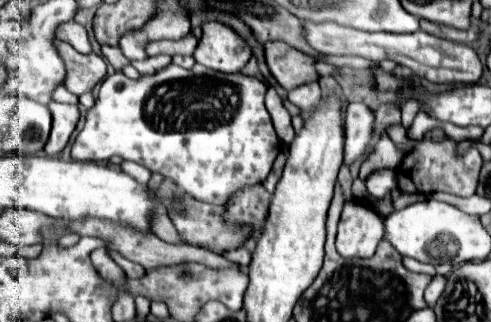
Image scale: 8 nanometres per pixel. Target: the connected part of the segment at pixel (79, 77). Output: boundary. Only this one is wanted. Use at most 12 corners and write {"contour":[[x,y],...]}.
{"contour":[[62,50],[64,86],[76,96],[104,78],[104,58]]}

